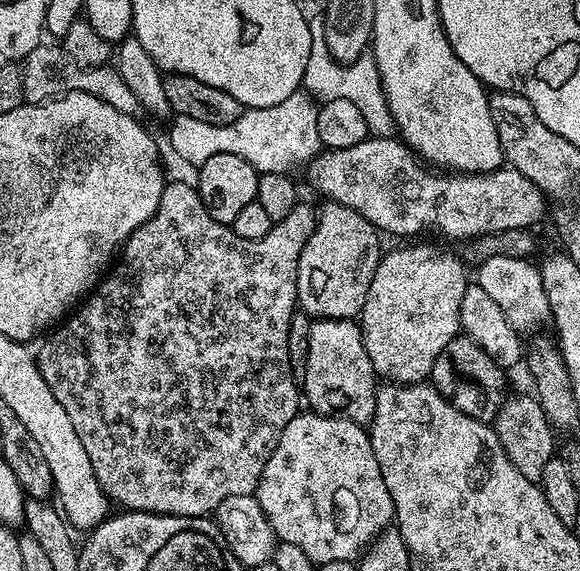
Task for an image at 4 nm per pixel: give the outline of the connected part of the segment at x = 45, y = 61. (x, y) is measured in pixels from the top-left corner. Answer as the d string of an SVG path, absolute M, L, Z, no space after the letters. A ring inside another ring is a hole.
M59 46L35 47L29 55L23 56L22 70L24 72L24 97L29 104L42 103L53 97L59 97L65 92L86 91L110 105L114 105L114 109L125 111L130 116L137 114L138 104L134 93L128 87L128 83L119 78L111 66L76 67L73 63L68 62Z

